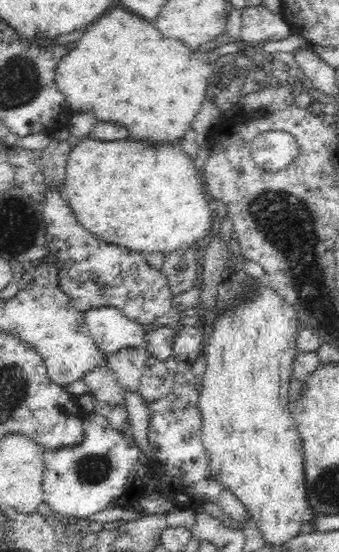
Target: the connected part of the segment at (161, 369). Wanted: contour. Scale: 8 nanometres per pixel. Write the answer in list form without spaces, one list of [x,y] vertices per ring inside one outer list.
[[[148,357],[147,365],[137,392],[148,403],[157,401],[168,393],[172,393],[174,379],[167,369],[167,363]]]

